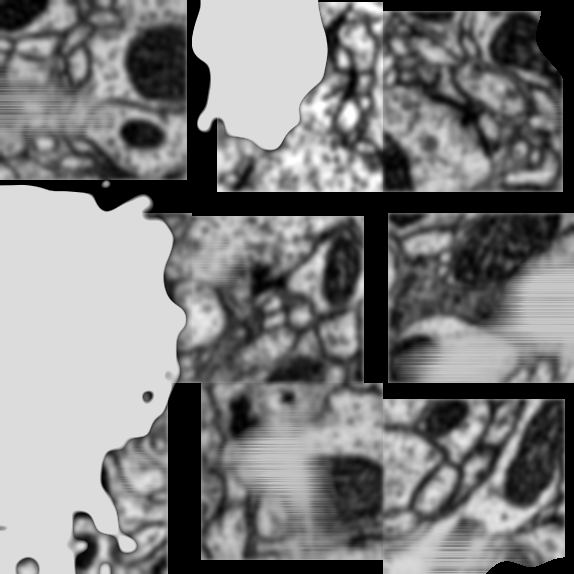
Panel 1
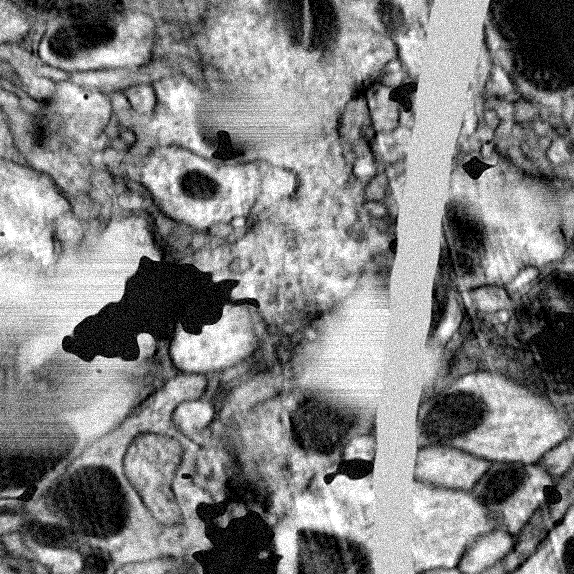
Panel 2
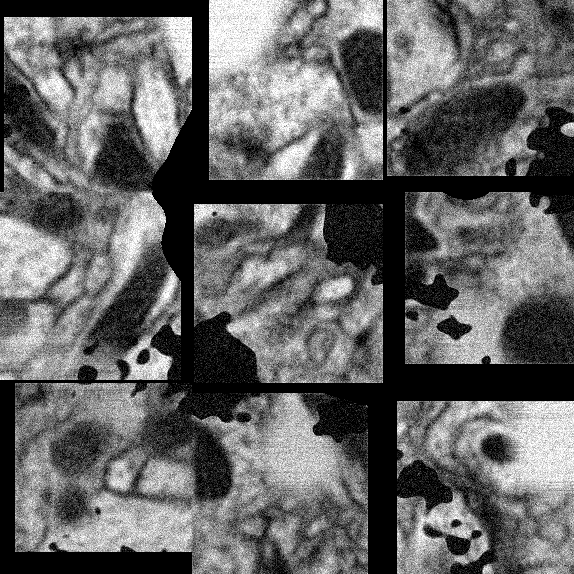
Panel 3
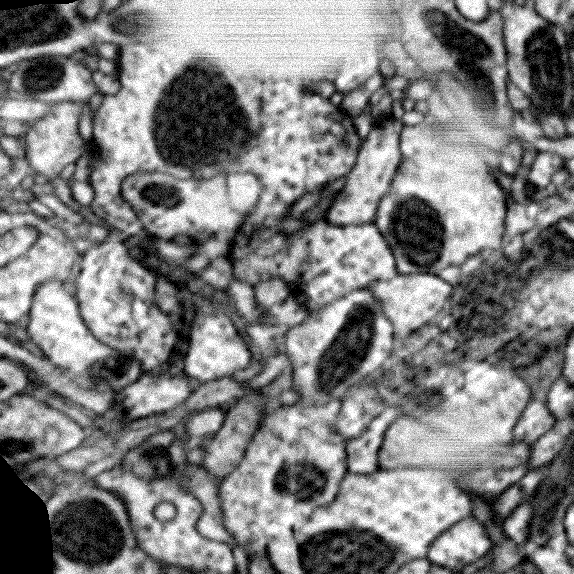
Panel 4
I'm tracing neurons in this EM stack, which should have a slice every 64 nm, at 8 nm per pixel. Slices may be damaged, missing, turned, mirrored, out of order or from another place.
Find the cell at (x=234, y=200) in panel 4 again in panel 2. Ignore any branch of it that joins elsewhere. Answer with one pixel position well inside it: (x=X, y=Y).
(x=280, y=183)

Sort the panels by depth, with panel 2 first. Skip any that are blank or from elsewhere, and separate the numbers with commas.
2, 1, 3, 4

